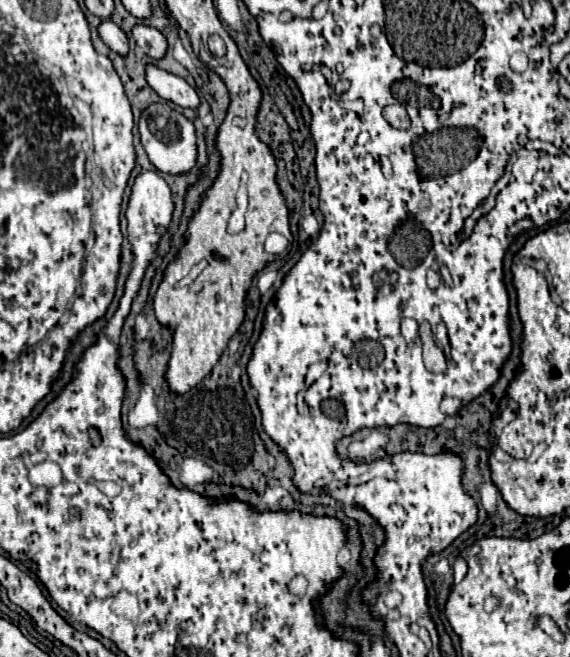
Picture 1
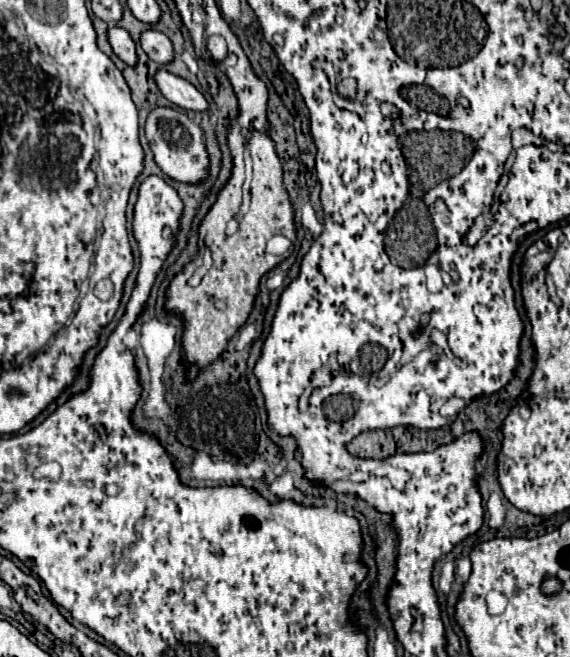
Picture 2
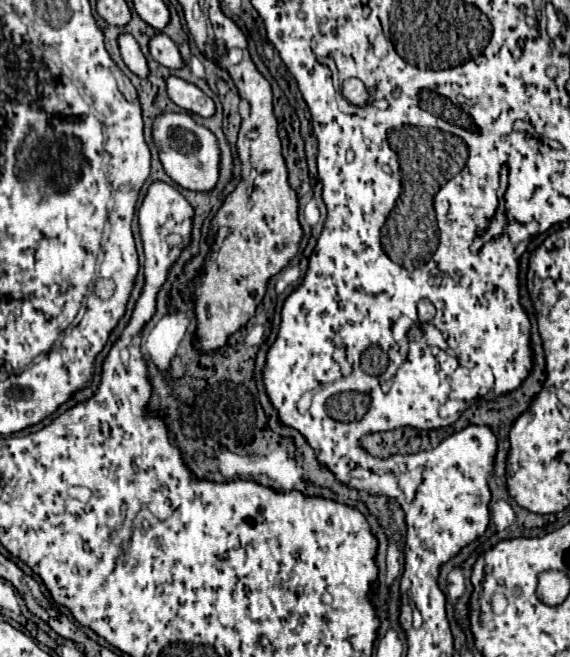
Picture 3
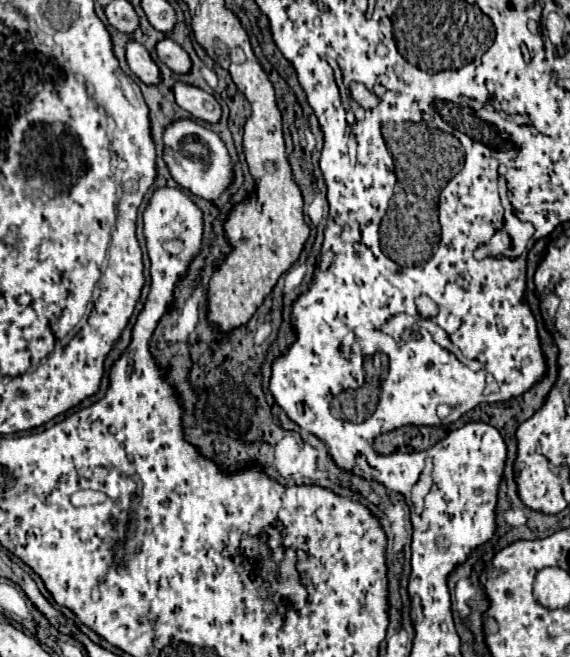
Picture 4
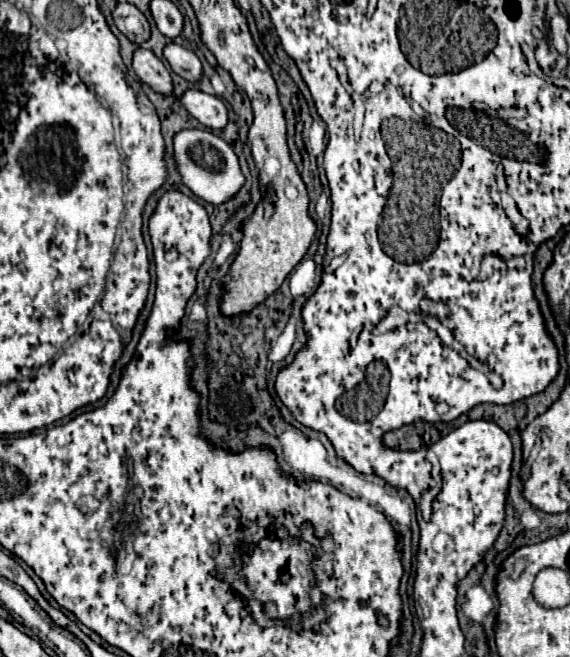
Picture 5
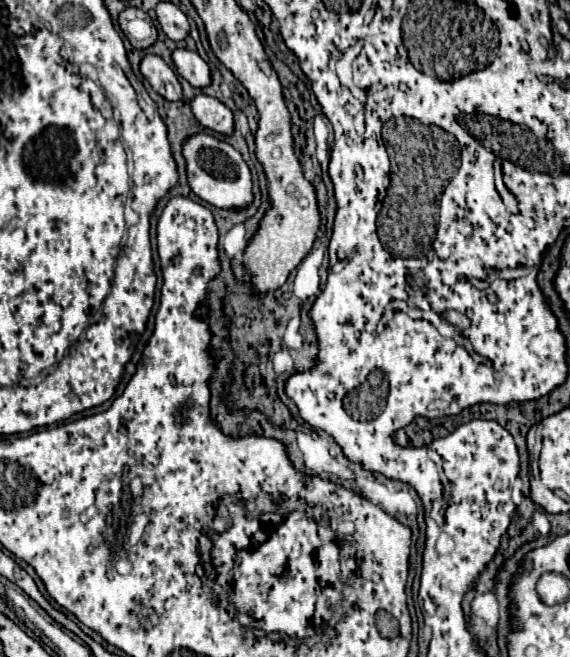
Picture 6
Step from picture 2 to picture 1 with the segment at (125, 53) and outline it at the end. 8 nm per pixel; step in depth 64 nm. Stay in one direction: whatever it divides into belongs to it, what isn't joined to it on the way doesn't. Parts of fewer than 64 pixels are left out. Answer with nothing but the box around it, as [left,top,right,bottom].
[98,20,130,56]

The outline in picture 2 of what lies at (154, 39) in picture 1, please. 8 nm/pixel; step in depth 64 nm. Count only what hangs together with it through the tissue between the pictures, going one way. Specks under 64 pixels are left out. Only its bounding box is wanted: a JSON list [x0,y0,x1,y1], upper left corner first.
[142,30,174,66]

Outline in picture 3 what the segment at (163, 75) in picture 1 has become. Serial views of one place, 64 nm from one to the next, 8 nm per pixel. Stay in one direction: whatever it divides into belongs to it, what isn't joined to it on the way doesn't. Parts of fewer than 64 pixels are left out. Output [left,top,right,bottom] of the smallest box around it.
[166,76,216,118]

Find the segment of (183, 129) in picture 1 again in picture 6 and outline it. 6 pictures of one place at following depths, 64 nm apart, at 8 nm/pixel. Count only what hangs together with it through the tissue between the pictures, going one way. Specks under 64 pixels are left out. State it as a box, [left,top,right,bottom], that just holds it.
[184,134,254,210]

